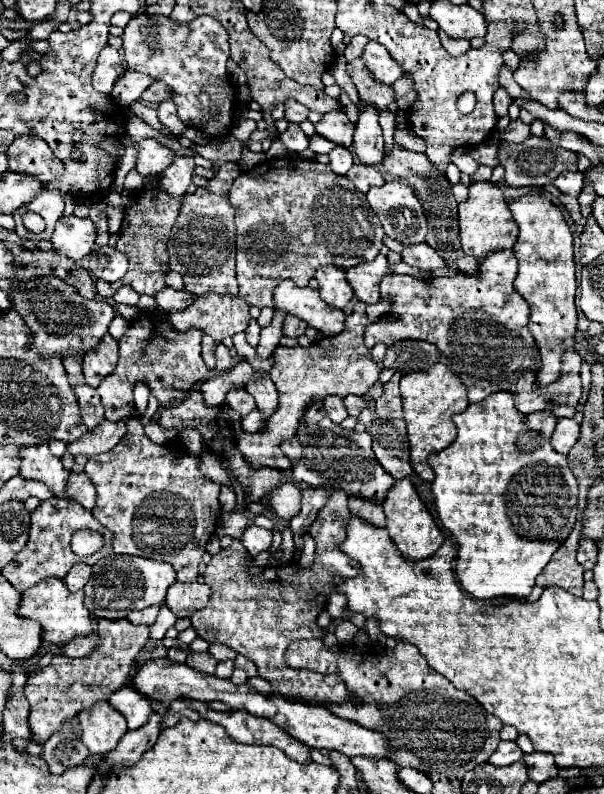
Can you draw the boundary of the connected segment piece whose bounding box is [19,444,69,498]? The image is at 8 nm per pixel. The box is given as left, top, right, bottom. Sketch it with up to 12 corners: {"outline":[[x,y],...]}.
{"outline":[[47,444],[23,448],[19,474],[65,498],[69,472]]}

